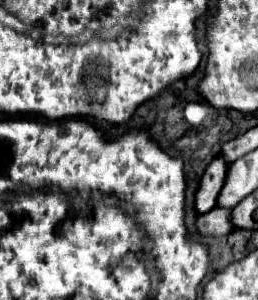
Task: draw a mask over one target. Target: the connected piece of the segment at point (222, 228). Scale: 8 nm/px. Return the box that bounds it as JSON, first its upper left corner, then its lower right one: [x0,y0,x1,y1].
[197,206,233,236]

